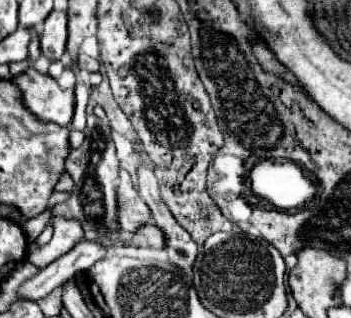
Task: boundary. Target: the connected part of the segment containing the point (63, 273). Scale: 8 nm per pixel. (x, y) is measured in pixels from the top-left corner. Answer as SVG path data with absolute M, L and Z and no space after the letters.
M80 241L66 255L58 257L58 261L52 261L52 265L48 265L36 277L26 281L26 285L20 287L20 295L22 299L38 301L46 297L54 287L64 285L76 273L86 271L90 265L94 265L98 259L104 259L104 257L106 257L104 245L98 245L94 241Z

